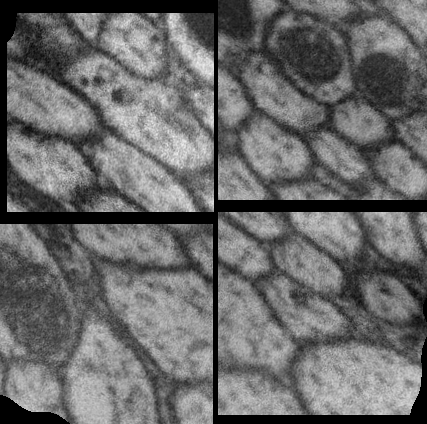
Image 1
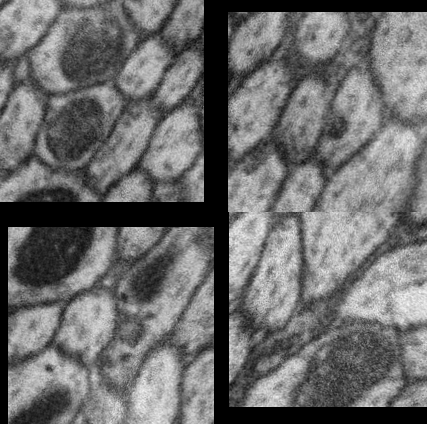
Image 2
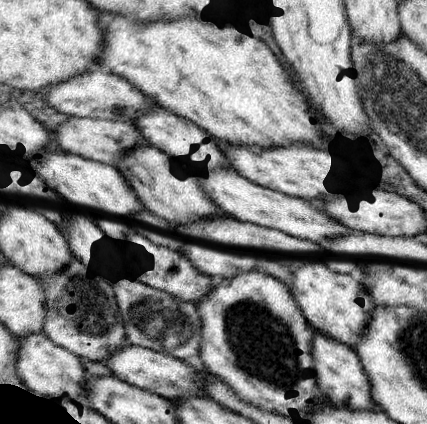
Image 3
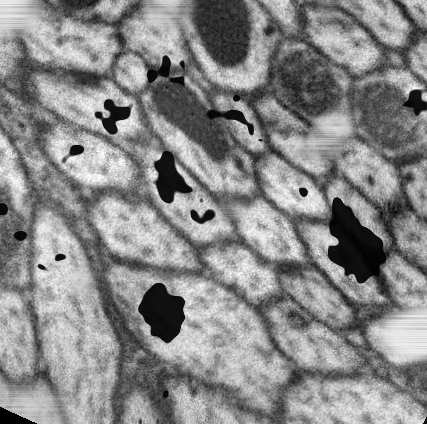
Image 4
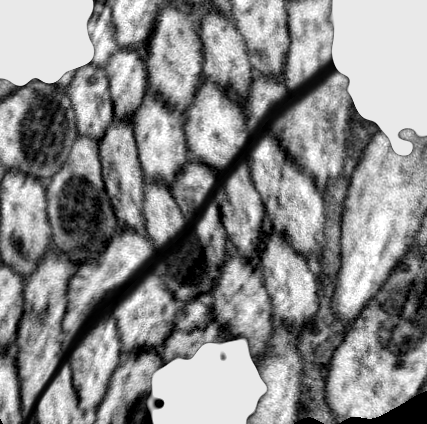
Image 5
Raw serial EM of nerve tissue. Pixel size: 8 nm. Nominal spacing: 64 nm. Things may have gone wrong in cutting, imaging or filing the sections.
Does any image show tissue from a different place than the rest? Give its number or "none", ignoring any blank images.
none

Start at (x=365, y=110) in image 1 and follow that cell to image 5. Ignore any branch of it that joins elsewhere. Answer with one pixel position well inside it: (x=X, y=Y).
(x=94, y=112)

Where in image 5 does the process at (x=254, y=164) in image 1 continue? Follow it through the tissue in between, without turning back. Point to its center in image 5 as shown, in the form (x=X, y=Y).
(x=160, y=140)

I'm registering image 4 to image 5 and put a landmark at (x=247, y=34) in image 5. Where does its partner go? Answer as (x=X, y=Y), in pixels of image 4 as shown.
(x=322, y=331)

